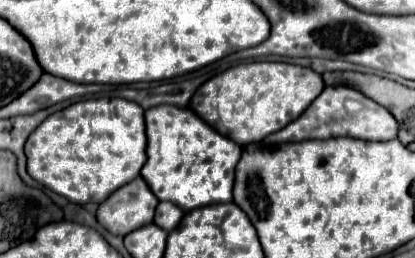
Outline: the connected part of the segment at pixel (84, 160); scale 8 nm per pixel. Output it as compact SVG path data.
M127 99L77 101L49 115L25 145L27 173L43 187L73 203L101 203L115 189L133 181L145 165L143 109Z

